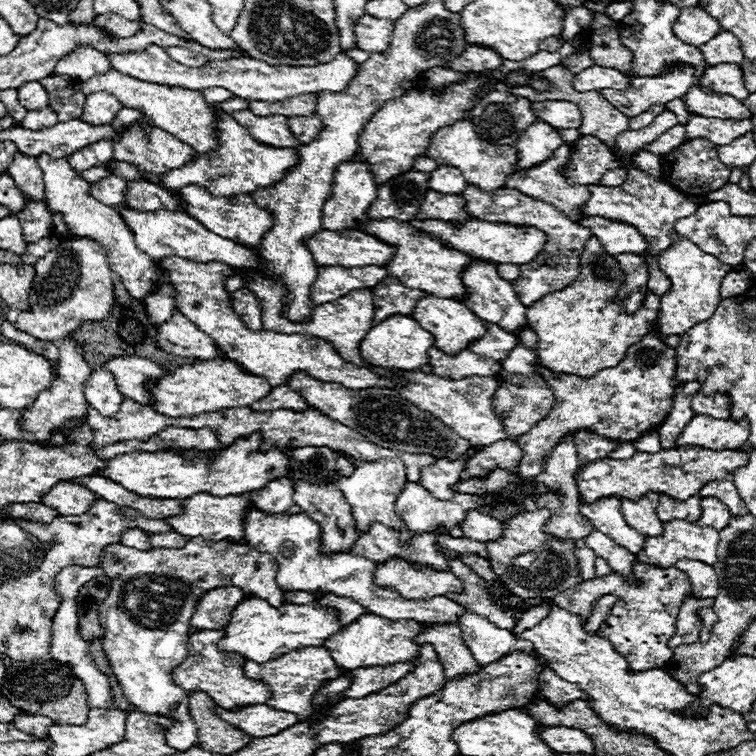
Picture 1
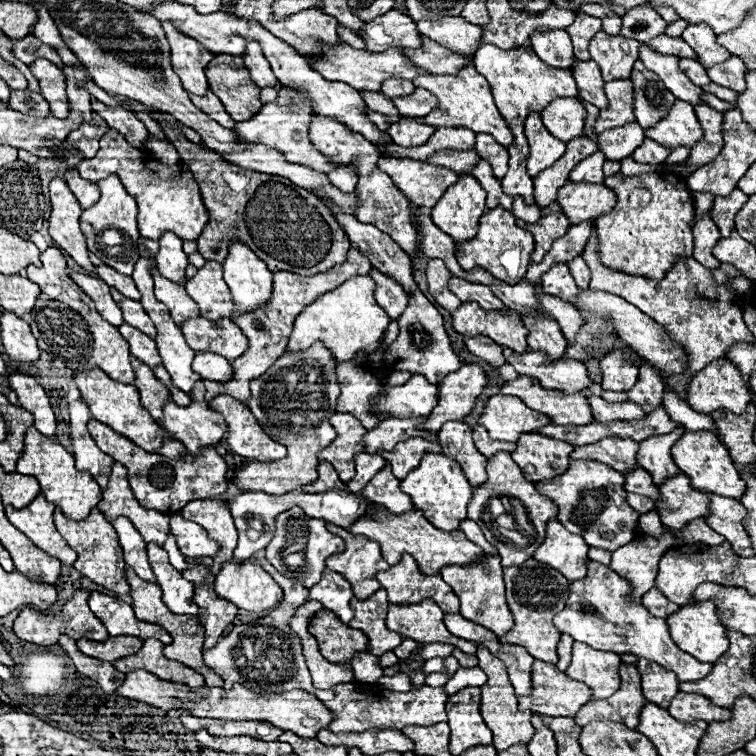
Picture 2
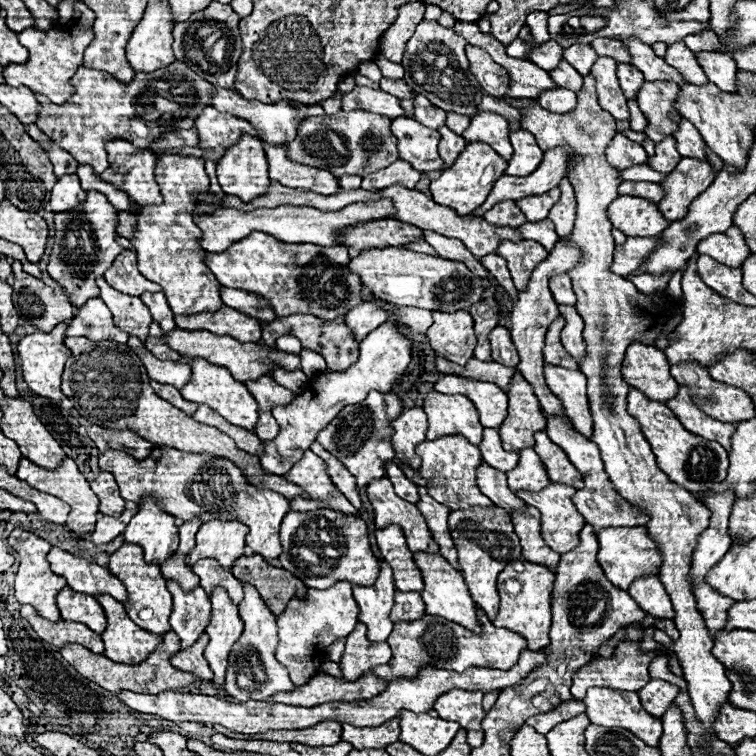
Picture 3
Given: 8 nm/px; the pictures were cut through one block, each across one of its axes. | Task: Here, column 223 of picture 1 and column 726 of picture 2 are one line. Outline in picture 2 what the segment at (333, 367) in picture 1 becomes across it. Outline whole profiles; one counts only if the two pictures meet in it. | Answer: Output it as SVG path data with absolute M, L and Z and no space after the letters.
M596 232L588 240L584 252L580 254L592 270L590 290L604 290L616 294L636 308L640 308L654 322L664 326L670 340L680 344L686 352L686 370L700 372L708 362L718 360L736 342L754 342L754 336L742 320L742 310L738 306L738 296L730 290L730 280L738 278L738 270L730 264L720 264L718 270L704 268L694 258L678 258L668 270L664 280L648 280L642 276L628 276L624 272L610 270L598 260L598 240Z

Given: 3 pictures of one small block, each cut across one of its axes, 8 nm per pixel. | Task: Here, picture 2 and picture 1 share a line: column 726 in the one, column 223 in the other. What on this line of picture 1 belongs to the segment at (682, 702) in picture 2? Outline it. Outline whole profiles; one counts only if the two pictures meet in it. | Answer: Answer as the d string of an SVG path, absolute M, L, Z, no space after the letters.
M254 704L254 706L248 706L246 710L232 710L232 712L216 708L216 712L222 720L250 734L252 738L264 738L264 736L278 734L300 722L296 714L274 710L266 704Z

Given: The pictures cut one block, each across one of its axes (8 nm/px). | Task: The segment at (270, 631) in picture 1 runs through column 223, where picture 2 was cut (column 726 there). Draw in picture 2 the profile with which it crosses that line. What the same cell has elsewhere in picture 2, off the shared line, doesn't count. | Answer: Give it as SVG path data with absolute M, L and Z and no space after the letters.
M696 602L666 618L672 640L700 662L714 662L728 650L726 630L720 626L714 602Z

